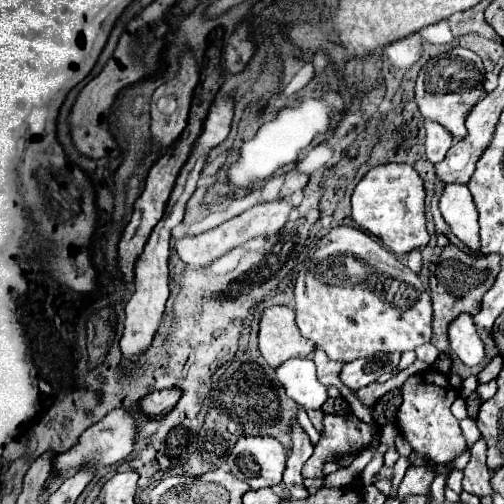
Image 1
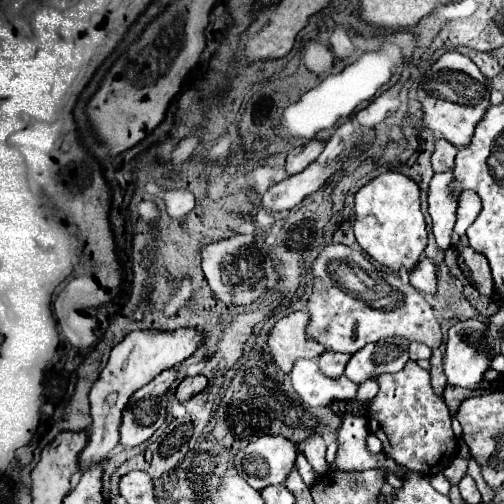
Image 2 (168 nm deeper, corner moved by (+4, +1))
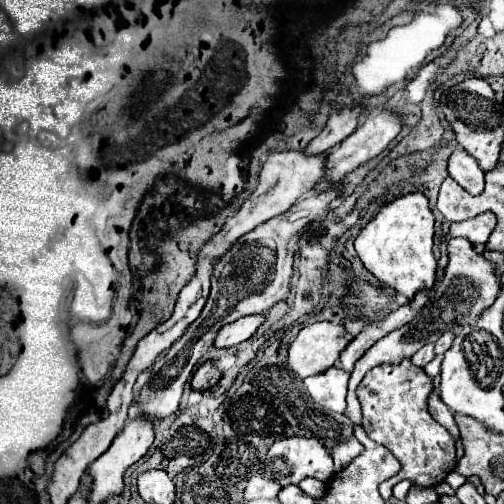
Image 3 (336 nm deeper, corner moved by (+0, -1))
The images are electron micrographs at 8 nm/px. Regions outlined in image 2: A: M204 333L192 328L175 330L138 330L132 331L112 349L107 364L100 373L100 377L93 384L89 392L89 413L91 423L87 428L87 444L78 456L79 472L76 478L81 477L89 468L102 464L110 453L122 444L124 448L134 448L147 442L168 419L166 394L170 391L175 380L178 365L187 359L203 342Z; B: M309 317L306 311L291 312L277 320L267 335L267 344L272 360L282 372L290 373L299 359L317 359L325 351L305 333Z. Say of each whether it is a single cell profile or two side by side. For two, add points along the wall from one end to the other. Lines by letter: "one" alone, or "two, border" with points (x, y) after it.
A: two, border (176, 368), (164, 369), (129, 398), (121, 412), (121, 420), (118, 426), (119, 443)
B: one

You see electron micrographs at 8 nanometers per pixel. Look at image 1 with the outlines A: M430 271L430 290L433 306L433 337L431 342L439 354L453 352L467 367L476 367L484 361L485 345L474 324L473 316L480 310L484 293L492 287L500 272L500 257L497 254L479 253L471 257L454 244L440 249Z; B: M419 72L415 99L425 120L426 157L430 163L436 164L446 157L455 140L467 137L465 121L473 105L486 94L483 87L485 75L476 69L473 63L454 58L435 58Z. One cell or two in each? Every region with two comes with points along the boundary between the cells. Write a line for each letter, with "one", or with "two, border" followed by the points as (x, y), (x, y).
A: two, border (472, 316), (467, 312), (462, 312), (448, 326), (447, 337), (448, 349), (450, 351)
B: two, border (425, 120), (428, 119), (441, 124), (455, 139)

